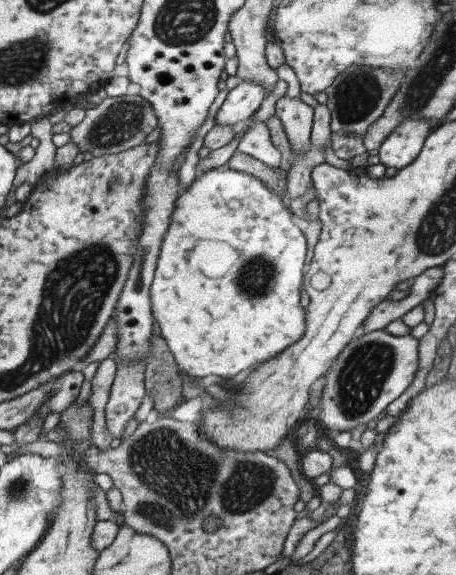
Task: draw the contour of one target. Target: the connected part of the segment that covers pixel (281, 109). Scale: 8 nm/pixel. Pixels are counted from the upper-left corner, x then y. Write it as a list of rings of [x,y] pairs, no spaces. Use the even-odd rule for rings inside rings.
[[[285,95],[276,102],[276,116],[281,120],[293,149],[307,151],[307,146],[310,144],[314,108],[301,99]]]

